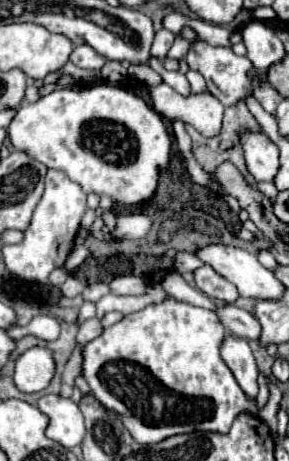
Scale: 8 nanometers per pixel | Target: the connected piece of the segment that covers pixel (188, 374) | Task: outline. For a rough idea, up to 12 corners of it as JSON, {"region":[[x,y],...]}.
{"region":[[168,298],[82,348],[140,444],[256,412],[216,312]]}

